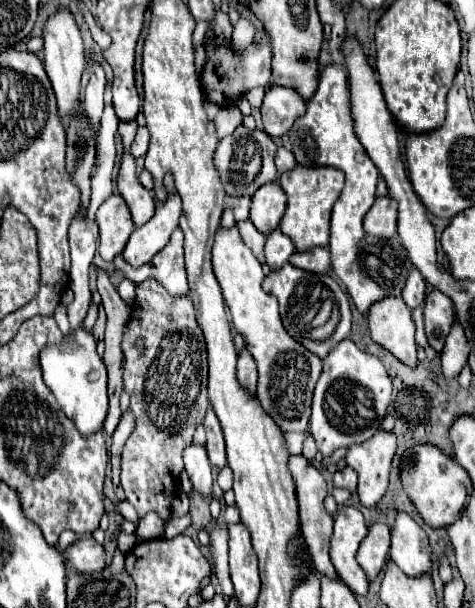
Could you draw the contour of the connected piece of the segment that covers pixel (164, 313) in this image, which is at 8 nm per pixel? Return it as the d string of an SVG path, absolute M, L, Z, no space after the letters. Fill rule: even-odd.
M149 278L137 284L137 298L133 304L131 320L125 326L123 334L123 352L125 352L125 390L131 398L131 410L137 416L137 426L125 448L121 452L121 486L127 494L127 500L135 506L137 514L143 518L147 512L157 512L167 524L171 518L171 502L179 494L177 476L183 470L183 448L191 444L197 424L203 422L203 416L209 406L207 398L207 348L201 328L195 322L195 310L189 296L171 296L157 280ZM137 340L143 340L143 348L137 346Z

